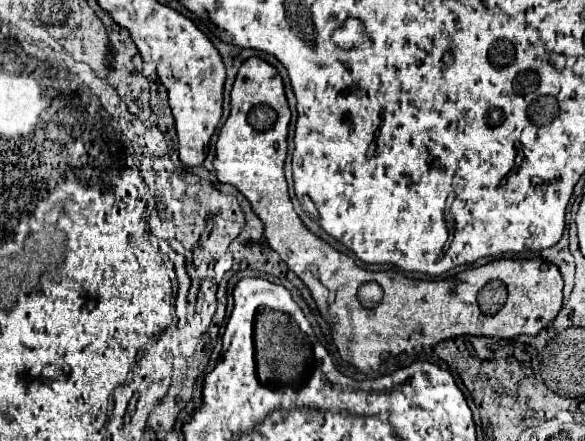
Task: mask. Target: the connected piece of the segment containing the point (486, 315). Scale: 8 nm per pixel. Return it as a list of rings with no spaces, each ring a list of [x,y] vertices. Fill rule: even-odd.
[[[249,57],[241,65],[235,77],[233,89],[231,89],[231,115],[221,127],[221,133],[217,139],[215,171],[221,183],[233,185],[251,203],[253,213],[263,221],[263,235],[267,243],[271,245],[271,249],[277,251],[279,257],[289,265],[289,269],[309,287],[321,315],[327,321],[331,321],[333,341],[343,361],[351,363],[359,371],[379,369],[383,365],[385,353],[397,357],[409,349],[431,345],[425,353],[427,357],[436,344],[445,339],[457,337],[457,335],[487,335],[487,337],[499,337],[499,339],[511,339],[523,333],[537,335],[543,327],[547,327],[557,317],[561,309],[561,301],[563,301],[563,279],[561,279],[559,269],[553,263],[547,263],[543,259],[493,259],[483,267],[463,271],[457,277],[457,281],[455,279],[423,281],[423,279],[409,279],[395,271],[367,271],[363,267],[357,267],[351,257],[335,251],[321,237],[313,235],[303,225],[303,221],[293,209],[293,203],[287,191],[285,173],[283,173],[283,163],[287,155],[289,119],[291,119],[291,111],[287,107],[281,75],[267,61],[259,57]],[[367,281],[377,281],[385,291],[383,301],[377,305],[377,309],[363,309],[357,301],[357,289],[359,285]],[[481,293],[485,295],[483,305],[479,301]]]

